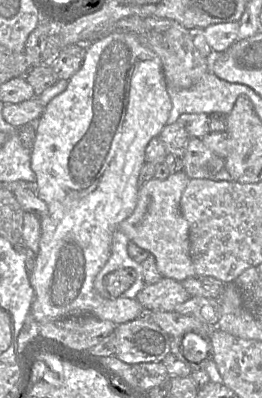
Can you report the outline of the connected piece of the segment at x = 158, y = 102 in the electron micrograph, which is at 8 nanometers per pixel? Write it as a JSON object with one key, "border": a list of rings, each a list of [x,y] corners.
{"border":[[[112,32],[85,45],[87,46],[86,55],[81,67],[68,80],[67,88],[45,106],[43,114],[35,123],[36,134],[30,148],[31,169],[36,174],[35,191],[47,204],[48,214],[40,218],[41,235],[39,249],[36,253],[34,268],[29,272],[29,280],[34,291],[31,313],[37,322],[70,316],[95,316],[118,325],[143,316],[146,312],[144,307],[136,298],[102,297],[94,287],[94,280],[110,257],[114,232],[119,224],[132,214],[136,207],[140,188],[138,177],[145,163],[145,149],[150,140],[157,137],[165,127],[172,109],[172,102],[167,92],[167,85],[159,57],[152,50],[142,45],[136,35],[129,32]]]}

